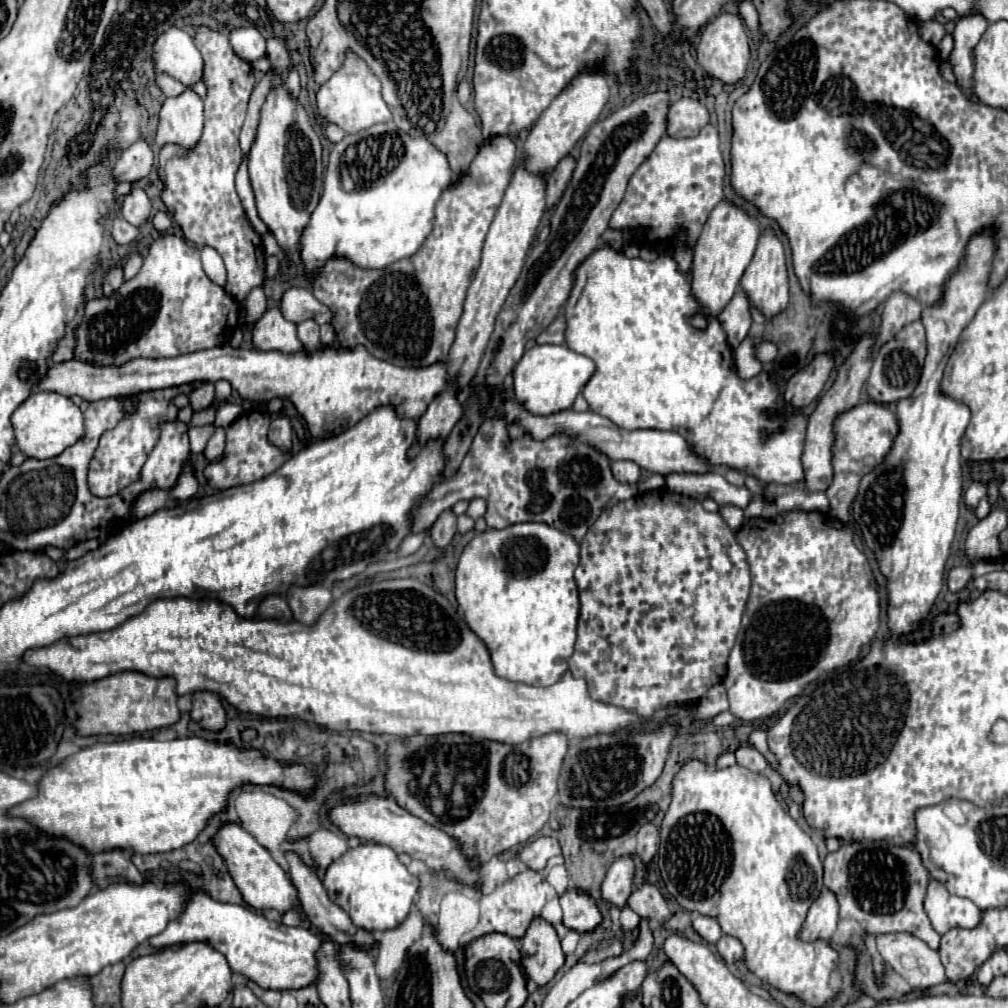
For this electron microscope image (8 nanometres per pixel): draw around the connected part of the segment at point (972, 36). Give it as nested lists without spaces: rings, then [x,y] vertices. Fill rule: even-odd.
[[[970,13],[968,17],[960,17],[952,31],[954,51],[950,53],[950,63],[958,79],[958,87],[964,91],[966,97],[972,91],[970,87],[972,87],[972,73],[974,73],[974,47],[980,41],[986,27],[988,21],[984,15]]]

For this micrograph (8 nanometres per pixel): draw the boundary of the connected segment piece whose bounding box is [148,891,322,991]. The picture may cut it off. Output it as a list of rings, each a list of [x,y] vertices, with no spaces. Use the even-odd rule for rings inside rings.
[[[204,891],[192,897],[192,905],[184,909],[184,917],[178,917],[164,929],[164,933],[148,939],[148,943],[156,949],[188,941],[212,941],[212,945],[228,957],[228,965],[232,965],[234,973],[248,977],[264,989],[300,989],[316,983],[318,979],[316,951],[322,939],[316,933],[304,927],[286,927],[240,905],[214,901]]]

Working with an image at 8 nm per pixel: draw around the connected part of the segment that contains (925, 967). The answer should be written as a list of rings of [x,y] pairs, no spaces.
[[[892,933],[878,935],[876,943],[886,965],[902,975],[912,989],[928,989],[948,981],[940,955],[924,941],[908,933]]]

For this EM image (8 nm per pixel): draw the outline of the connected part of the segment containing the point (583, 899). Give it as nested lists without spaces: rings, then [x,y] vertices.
[[[568,889],[564,895],[560,895],[560,907],[562,907],[562,923],[568,929],[576,931],[592,931],[600,923],[600,911],[594,905],[594,901],[578,891],[578,889]]]

